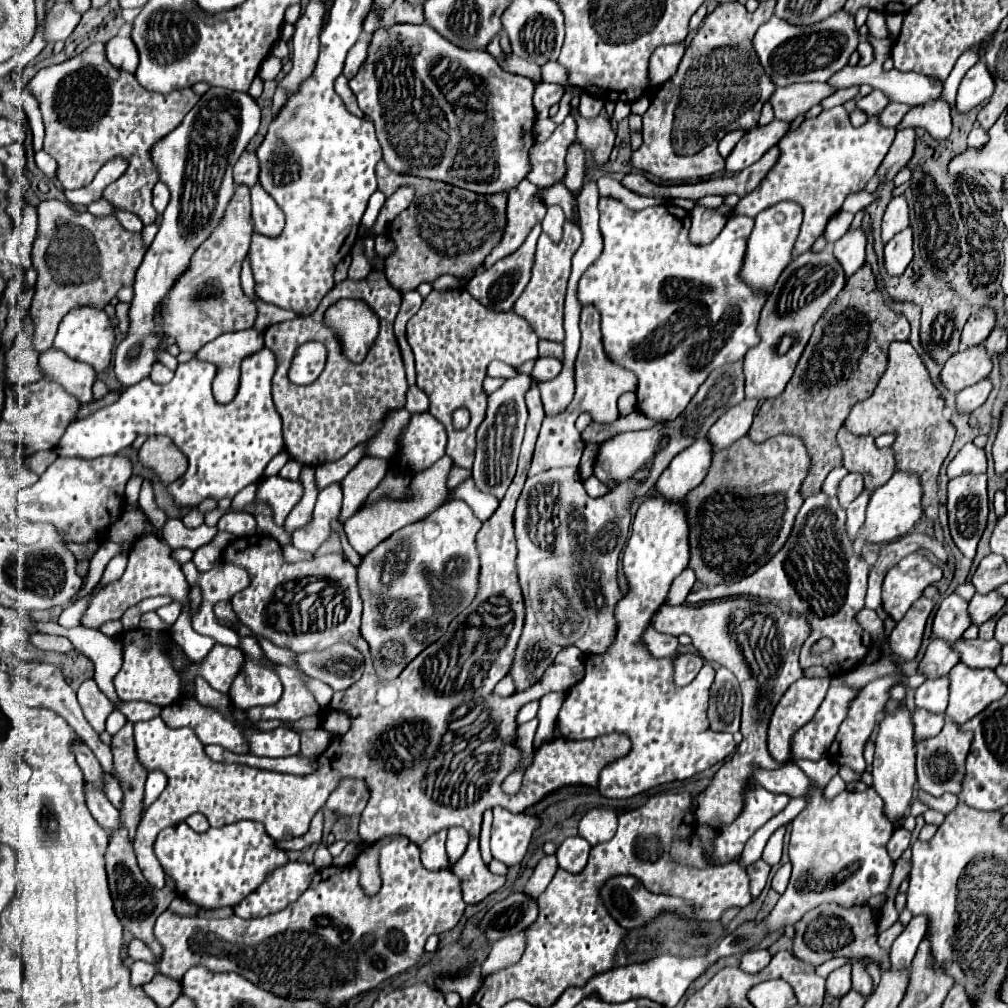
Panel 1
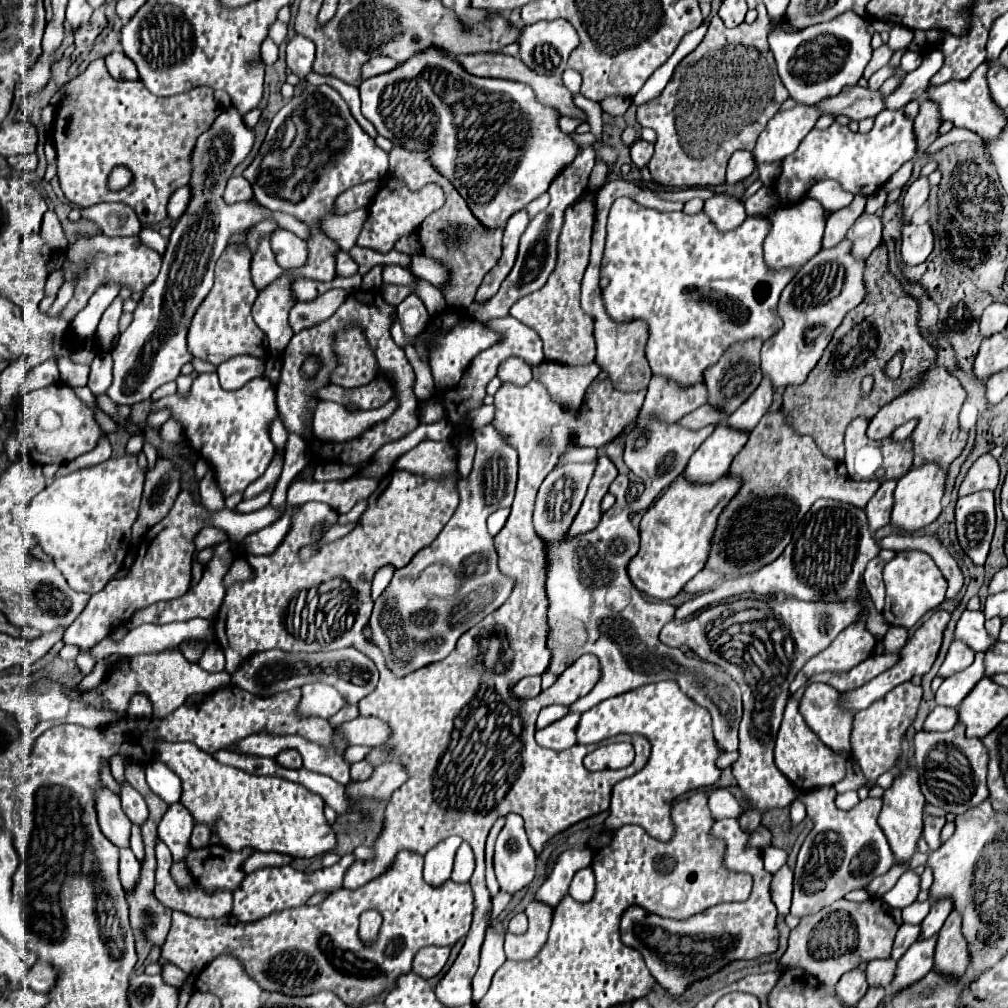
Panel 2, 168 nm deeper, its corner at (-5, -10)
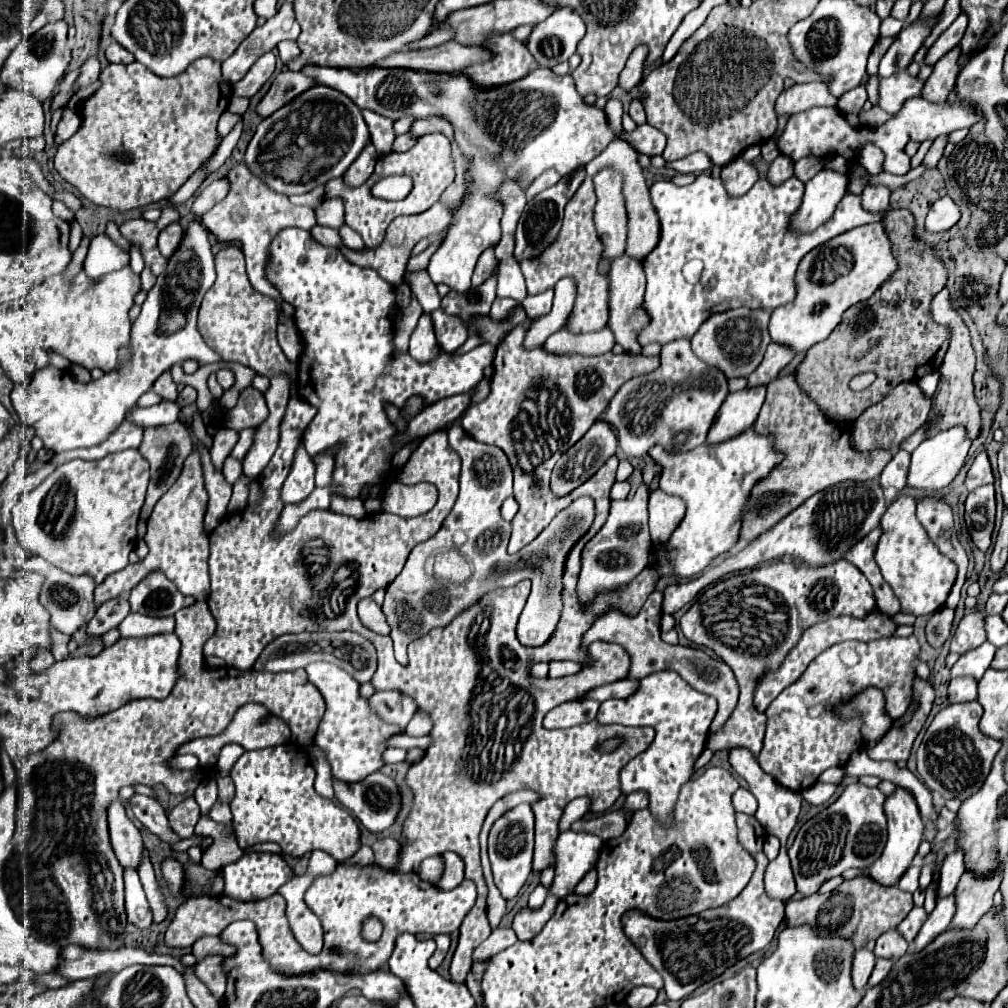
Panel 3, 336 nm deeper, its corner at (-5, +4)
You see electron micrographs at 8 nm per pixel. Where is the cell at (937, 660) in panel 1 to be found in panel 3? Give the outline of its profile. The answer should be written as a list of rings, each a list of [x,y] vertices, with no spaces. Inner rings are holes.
[[[968,613],[962,617],[962,621],[958,623],[958,629],[952,637],[950,643],[950,653],[956,655],[964,655],[966,651],[972,651],[976,647],[980,647],[986,641],[986,631],[982,629],[982,613]]]

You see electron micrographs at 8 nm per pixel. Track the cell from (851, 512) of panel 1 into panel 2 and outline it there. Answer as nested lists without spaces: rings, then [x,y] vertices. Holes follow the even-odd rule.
[[[896,479],[884,481],[866,505],[866,515],[872,533],[890,521],[890,511],[894,507],[894,487],[896,487]]]

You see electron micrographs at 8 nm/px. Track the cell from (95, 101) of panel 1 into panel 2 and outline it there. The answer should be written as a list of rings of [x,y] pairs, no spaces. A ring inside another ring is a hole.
[[[96,59],[80,77],[64,85],[62,93],[64,99],[56,107],[52,133],[54,133],[54,147],[58,153],[58,179],[66,199],[82,209],[104,201],[120,201],[130,205],[142,223],[156,225],[164,221],[168,217],[166,203],[170,195],[178,187],[188,185],[190,181],[192,175],[190,155],[194,151],[198,135],[202,135],[202,131],[208,131],[210,123],[214,123],[214,119],[222,113],[222,107],[214,99],[214,91],[210,87],[196,87],[194,91],[160,99],[150,91],[146,91],[146,87],[138,79],[116,81],[108,73],[104,59]],[[118,165],[132,171],[132,181],[128,187],[120,191],[110,191],[106,187],[106,181],[110,177],[110,171]]]

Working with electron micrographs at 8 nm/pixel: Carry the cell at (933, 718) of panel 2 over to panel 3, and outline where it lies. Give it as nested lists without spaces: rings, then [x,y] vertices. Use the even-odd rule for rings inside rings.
[[[956,677],[948,685],[948,701],[950,703],[966,703],[974,701],[978,691],[976,691],[978,681],[972,677]]]

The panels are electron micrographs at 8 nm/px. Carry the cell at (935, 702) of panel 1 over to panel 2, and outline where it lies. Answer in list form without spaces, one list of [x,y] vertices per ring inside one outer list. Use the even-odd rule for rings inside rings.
[[[978,653],[970,667],[948,677],[940,685],[940,689],[936,691],[936,703],[948,705],[948,707],[958,707],[962,703],[962,699],[972,691],[972,687],[976,687],[976,683],[982,677],[984,677],[984,653]]]

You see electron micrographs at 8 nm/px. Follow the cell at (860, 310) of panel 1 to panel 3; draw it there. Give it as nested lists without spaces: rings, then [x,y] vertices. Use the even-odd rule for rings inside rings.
[[[888,209],[882,225],[892,243],[892,255],[898,261],[898,269],[892,277],[904,277],[904,293],[900,301],[888,305],[882,299],[882,291],[876,291],[870,299],[846,309],[842,323],[830,333],[830,337],[814,345],[796,367],[796,383],[800,389],[836,425],[854,421],[866,407],[882,401],[892,387],[918,381],[926,373],[938,371],[934,359],[938,353],[946,351],[946,345],[942,345],[948,341],[946,329],[934,325],[928,309],[932,297],[946,285],[948,273],[944,265],[932,255],[928,245],[914,241],[914,217],[908,209]],[[862,351],[866,355],[858,359],[858,353]],[[864,371],[874,371],[876,381],[864,391],[852,391],[848,385],[850,379]]]

